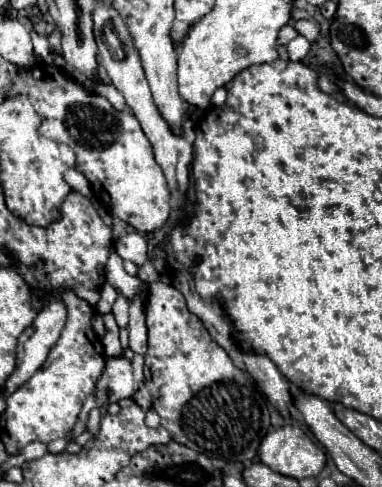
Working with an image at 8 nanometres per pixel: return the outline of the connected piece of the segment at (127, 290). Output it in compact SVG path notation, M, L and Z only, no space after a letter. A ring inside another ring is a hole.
M114 251L110 253L108 263L106 263L106 281L108 281L114 289L118 289L126 299L134 297L138 291L144 289L144 285L142 285L136 277L132 277L132 275L128 275L128 273L124 271L122 259L120 259Z

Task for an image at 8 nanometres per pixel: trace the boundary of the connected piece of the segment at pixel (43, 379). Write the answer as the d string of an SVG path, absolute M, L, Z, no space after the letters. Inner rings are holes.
M70 289L60 295L60 299L66 303L68 319L66 327L58 339L58 345L50 351L50 357L42 369L38 369L28 383L24 383L20 389L16 389L6 399L6 409L2 413L2 427L8 439L8 453L18 455L18 451L32 443L50 443L58 437L64 437L68 431L72 431L76 417L80 413L80 405L84 403L86 395L90 395L104 371L106 355L98 345L90 345L84 337L82 327L90 327L90 307L86 301L78 299Z

